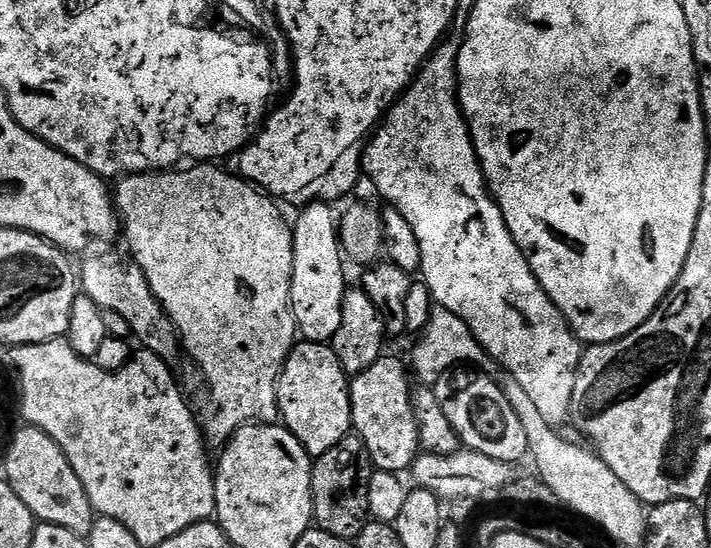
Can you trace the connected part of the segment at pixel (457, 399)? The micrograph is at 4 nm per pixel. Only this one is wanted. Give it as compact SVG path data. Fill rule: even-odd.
M466 370L446 372L434 385L442 414L450 418L450 426L454 426L465 449L481 452L503 464L519 465L519 460L529 455L528 439L518 414L514 414L514 406L506 402L503 387L497 381L495 384L490 377L483 376L480 370L462 371Z

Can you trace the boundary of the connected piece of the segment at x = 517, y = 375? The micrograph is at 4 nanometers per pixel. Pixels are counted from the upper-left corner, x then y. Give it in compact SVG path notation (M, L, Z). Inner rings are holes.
M451 36L424 61L423 68L388 109L382 123L367 141L363 175L372 179L381 198L388 200L384 202L396 208L402 218L410 222L418 237L418 246L422 246L419 275L422 283L432 291L433 301L466 322L487 355L492 360L496 359L505 368L503 371L515 378L526 394L530 394L542 418L548 424L557 426L567 421L572 411L582 344L558 306L554 306L546 290L542 290L534 270L530 270L528 259L514 242L502 218L502 210L488 190L484 171L480 169L480 160L476 157L476 147L472 145L468 121L460 108L456 63L461 37Z

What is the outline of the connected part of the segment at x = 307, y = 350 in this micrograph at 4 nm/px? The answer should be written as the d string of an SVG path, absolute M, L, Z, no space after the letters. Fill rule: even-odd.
M297 343L288 356L276 387L280 420L298 442L315 458L334 450L353 431L350 377L342 370L338 354L328 344Z

